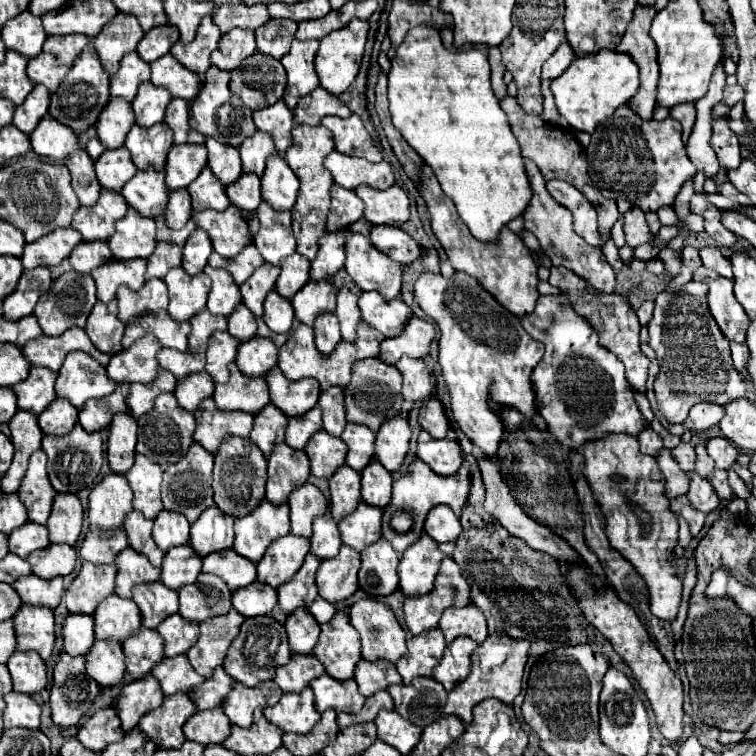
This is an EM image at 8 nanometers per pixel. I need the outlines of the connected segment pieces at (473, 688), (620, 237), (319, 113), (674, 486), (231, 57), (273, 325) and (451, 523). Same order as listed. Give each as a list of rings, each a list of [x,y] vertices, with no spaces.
[[[499,633],[487,635],[487,639],[471,653],[471,673],[453,691],[449,691],[447,703],[443,707],[443,715],[457,715],[465,725],[469,725],[471,709],[487,697],[495,697],[495,699],[511,705],[511,701],[521,691],[527,651],[529,651],[529,641],[523,641],[523,639],[517,641],[509,635],[499,635]]]
[[[621,214],[615,225],[611,229],[611,238],[613,239],[615,245],[620,249],[623,247],[625,242],[625,234],[623,231],[624,217]]]
[[[317,87],[315,91],[311,91],[295,107],[295,123],[301,123],[301,125],[305,123],[315,127],[320,125],[321,119],[327,115],[337,115],[345,119],[351,115],[351,111],[339,97],[331,97],[331,93],[327,93],[323,87]]]
[[[663,449],[657,457],[659,469],[663,473],[663,481],[665,481],[665,497],[667,499],[675,499],[679,495],[687,493],[687,485],[689,485],[689,477],[687,473],[683,473],[677,465],[677,461],[673,459],[669,449]]]
[[[231,29],[223,35],[219,49],[211,53],[211,63],[221,71],[231,71],[241,65],[241,61],[257,51],[255,35],[247,29]]]
[[[275,289],[265,297],[265,303],[263,303],[263,321],[267,323],[267,327],[275,333],[287,333],[293,325],[293,317],[295,317],[295,311],[293,311],[293,305],[287,297],[279,295]]]
[[[437,505],[435,509],[431,509],[431,513],[425,519],[425,531],[437,543],[457,541],[457,537],[461,533],[461,523],[447,505]]]

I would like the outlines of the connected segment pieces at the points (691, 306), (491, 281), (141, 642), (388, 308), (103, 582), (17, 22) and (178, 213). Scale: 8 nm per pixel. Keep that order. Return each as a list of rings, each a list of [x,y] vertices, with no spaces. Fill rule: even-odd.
[[[689,281],[681,289],[661,291],[655,299],[655,313],[649,323],[649,345],[657,353],[661,377],[655,381],[659,411],[669,423],[683,423],[695,403],[707,401],[725,405],[745,397],[745,381],[733,367],[729,341],[703,305],[707,303],[707,285]]]
[[[427,165],[421,169],[419,191],[429,207],[433,233],[441,241],[453,269],[475,277],[479,281],[479,285],[483,289],[487,289],[487,293],[491,293],[509,313],[513,313],[517,317],[529,315],[535,309],[535,301],[539,299],[539,291],[537,291],[539,277],[537,277],[537,263],[533,259],[533,253],[525,247],[521,237],[517,237],[513,231],[505,229],[501,235],[501,241],[497,245],[483,245],[483,243],[471,239],[471,233],[469,233],[467,225],[463,225],[453,201],[445,197],[431,167],[427,167]]]
[[[141,627],[127,641],[123,641],[123,653],[127,671],[137,679],[147,673],[163,659],[163,637],[155,629]]]
[[[363,293],[359,297],[359,307],[363,321],[381,331],[385,337],[397,337],[413,315],[411,307],[405,301],[383,301],[379,293]]]
[[[83,563],[79,575],[73,579],[65,593],[65,603],[69,613],[91,615],[103,597],[113,593],[115,565],[91,565]]]
[[[23,11],[19,17],[7,21],[7,25],[1,29],[1,35],[7,49],[23,53],[29,59],[41,53],[47,39],[41,17],[35,17],[29,11]]]
[[[187,189],[171,191],[169,193],[169,205],[165,209],[165,223],[171,229],[183,229],[185,223],[191,219],[191,195]]]

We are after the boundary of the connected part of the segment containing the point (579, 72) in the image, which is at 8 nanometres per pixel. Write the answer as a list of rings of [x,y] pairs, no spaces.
[[[603,49],[591,57],[577,57],[561,77],[551,81],[551,93],[559,113],[575,131],[593,133],[605,119],[609,119],[619,105],[631,101],[639,89],[639,69],[625,53]]]

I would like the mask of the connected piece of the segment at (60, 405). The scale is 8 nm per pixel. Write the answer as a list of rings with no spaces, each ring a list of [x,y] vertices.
[[[55,399],[41,415],[39,425],[47,435],[67,435],[77,423],[77,409],[67,399]]]

